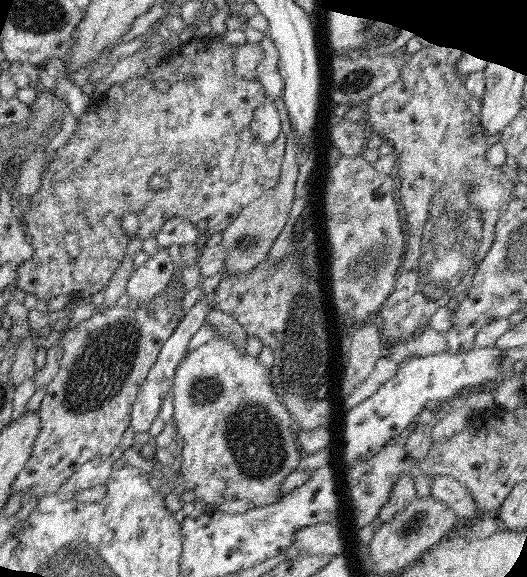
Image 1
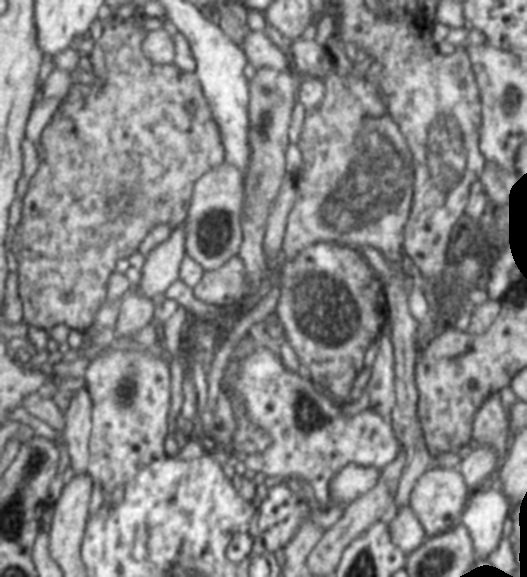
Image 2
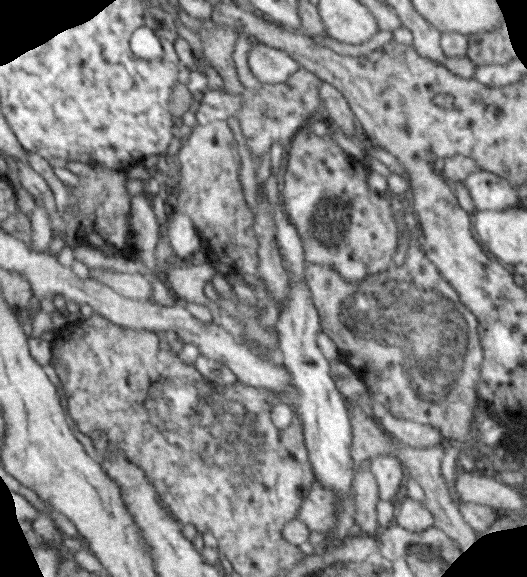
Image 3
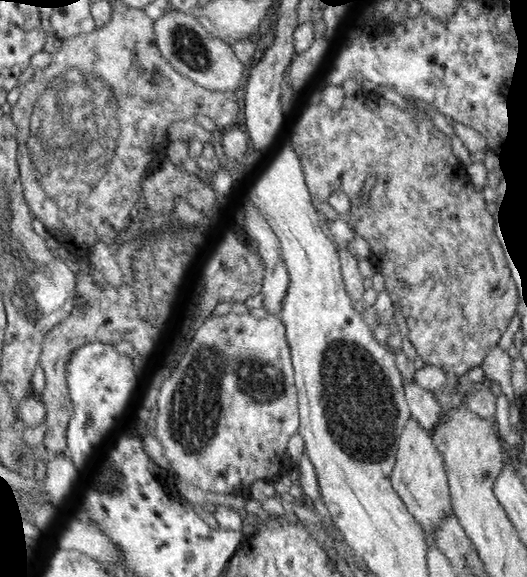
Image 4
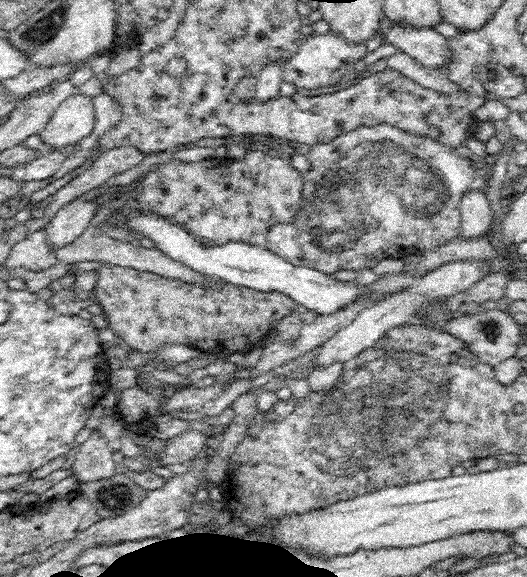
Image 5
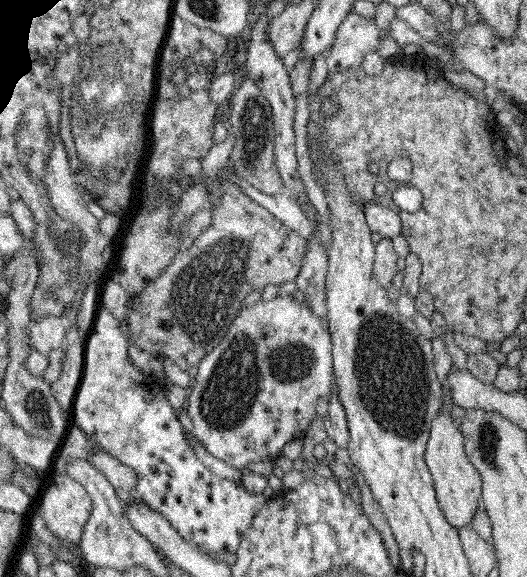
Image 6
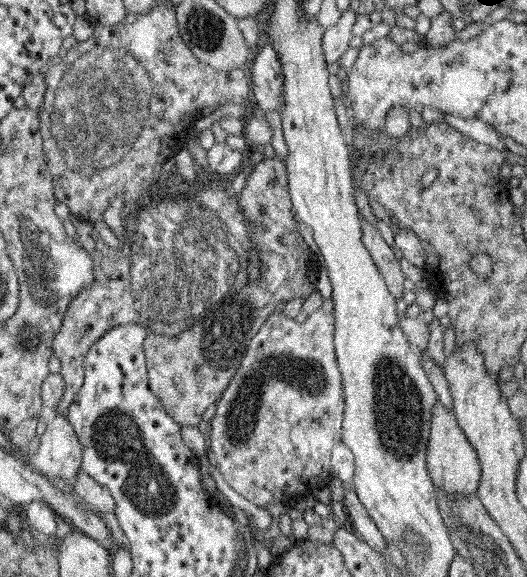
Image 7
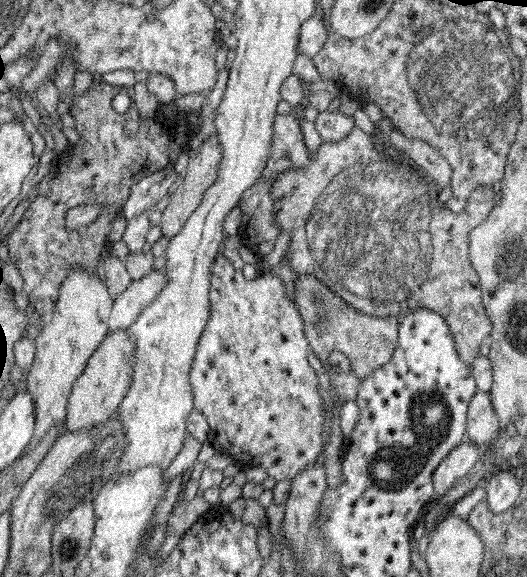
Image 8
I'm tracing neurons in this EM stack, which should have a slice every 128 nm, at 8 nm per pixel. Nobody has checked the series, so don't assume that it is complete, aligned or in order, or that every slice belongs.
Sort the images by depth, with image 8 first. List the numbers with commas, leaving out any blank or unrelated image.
8, 7, 4, 6, 1, 2, 3, 5

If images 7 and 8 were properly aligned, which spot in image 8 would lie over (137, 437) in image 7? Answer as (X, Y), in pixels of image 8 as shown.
(407, 412)

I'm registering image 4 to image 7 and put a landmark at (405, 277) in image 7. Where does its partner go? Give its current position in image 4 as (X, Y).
(364, 269)

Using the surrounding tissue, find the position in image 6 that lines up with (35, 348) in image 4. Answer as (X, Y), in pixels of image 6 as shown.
(64, 298)

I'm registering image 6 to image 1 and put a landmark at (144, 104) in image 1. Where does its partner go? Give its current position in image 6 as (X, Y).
(447, 122)

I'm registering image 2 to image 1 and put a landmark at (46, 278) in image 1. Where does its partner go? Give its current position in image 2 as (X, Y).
(44, 318)

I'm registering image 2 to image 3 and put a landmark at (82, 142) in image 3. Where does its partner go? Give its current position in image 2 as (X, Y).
(139, 490)

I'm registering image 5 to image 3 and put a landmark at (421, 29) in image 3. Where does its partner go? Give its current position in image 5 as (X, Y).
(102, 57)

